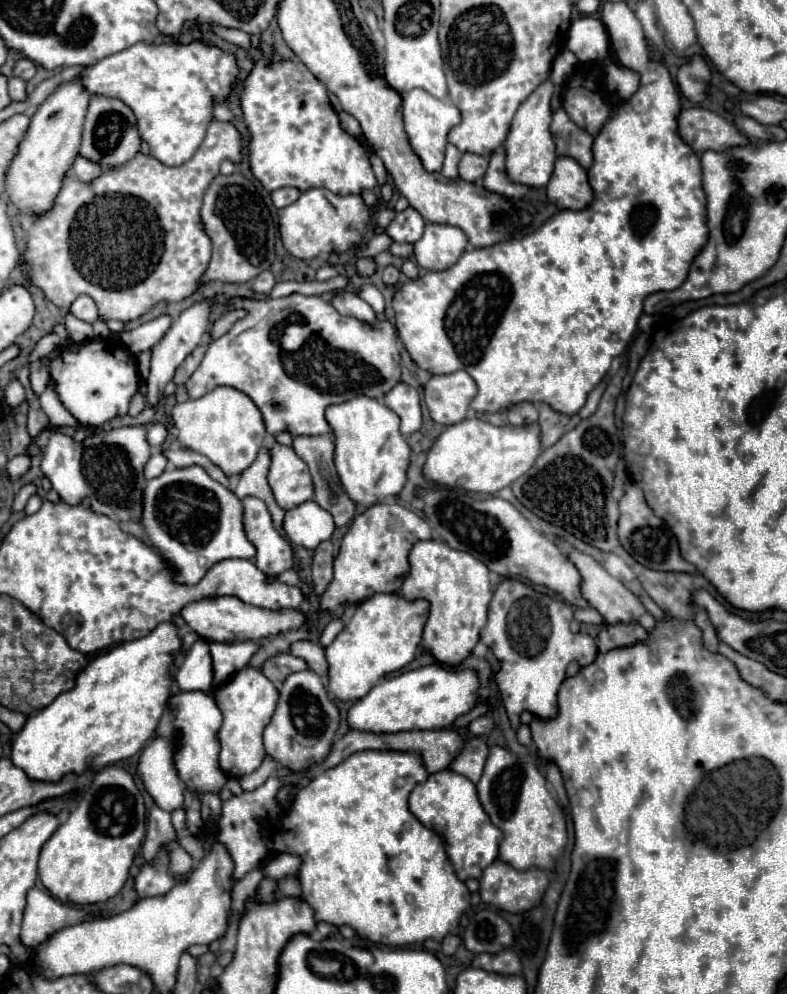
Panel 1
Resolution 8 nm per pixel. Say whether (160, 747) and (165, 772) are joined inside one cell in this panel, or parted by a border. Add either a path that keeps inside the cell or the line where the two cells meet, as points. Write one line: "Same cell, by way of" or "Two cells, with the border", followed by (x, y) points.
Same cell, by way of (158, 760)

